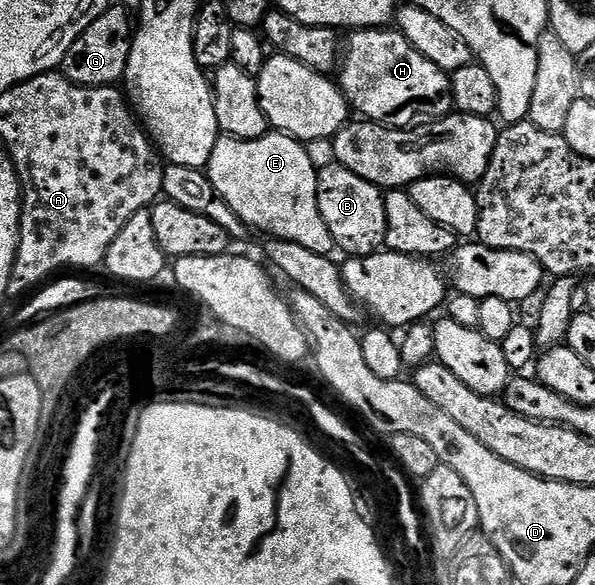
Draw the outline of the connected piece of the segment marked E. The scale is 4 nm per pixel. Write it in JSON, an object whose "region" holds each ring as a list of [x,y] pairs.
{"region":[[[269,133],[261,139],[234,139],[221,137],[214,145],[214,153],[210,157],[206,174],[214,189],[234,209],[237,217],[244,222],[245,228],[265,231],[265,236],[274,239],[294,241],[298,245],[310,249],[310,253],[331,256],[334,244],[330,237],[330,229],[326,229],[326,221],[322,221],[322,213],[318,213],[318,197],[316,196],[316,166],[310,161],[307,146],[301,140],[283,133]]]}

